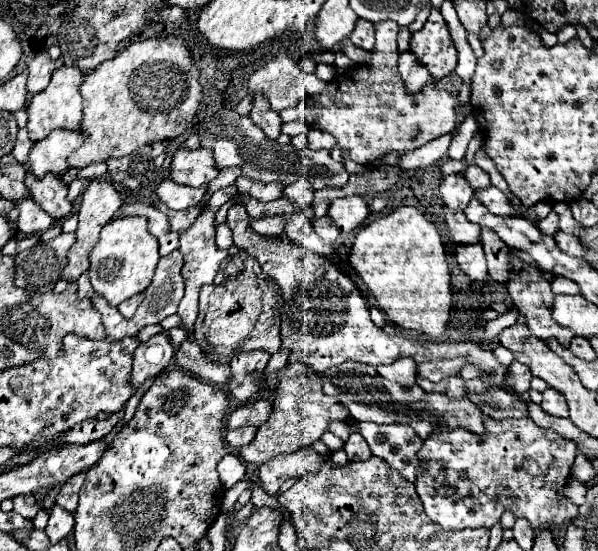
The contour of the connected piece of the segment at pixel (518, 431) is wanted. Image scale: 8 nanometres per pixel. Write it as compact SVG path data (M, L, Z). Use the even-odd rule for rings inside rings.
M531 418L521 420L503 420L495 422L495 430L485 428L483 434L473 434L465 428L437 428L431 434L419 458L419 472L417 472L417 494L425 506L427 516L439 524L443 530L463 530L463 528L493 528L499 522L505 510L513 512L515 518L527 518L535 532L549 530L553 526L569 524L577 518L579 510L567 498L557 496L557 492L567 484L571 466L577 454L577 446L569 440L561 440L555 432L545 432L537 428Z

